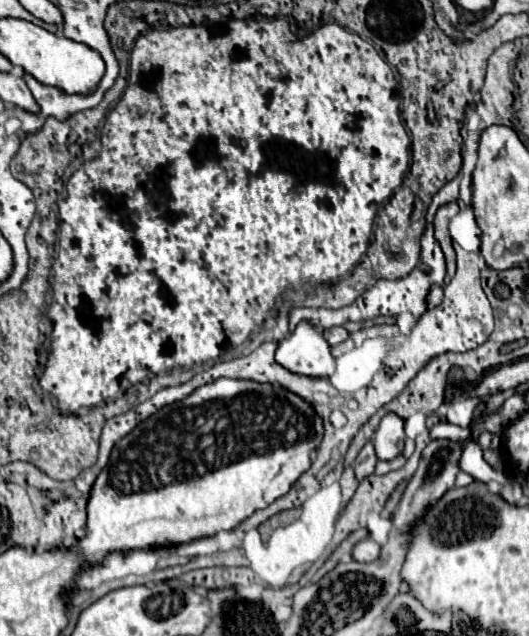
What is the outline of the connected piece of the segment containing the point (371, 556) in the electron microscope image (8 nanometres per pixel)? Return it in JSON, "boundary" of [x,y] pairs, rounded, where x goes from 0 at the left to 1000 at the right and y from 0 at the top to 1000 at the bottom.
{"boundary":[[[686,847],[667,860],[667,879],[682,882],[682,885],[698,885],[716,876],[716,866],[720,866],[720,860],[705,847]]]}

